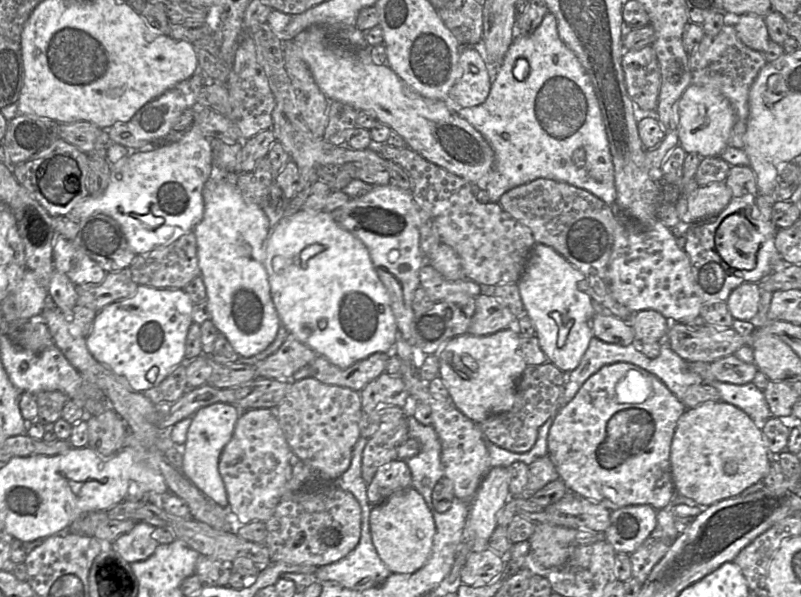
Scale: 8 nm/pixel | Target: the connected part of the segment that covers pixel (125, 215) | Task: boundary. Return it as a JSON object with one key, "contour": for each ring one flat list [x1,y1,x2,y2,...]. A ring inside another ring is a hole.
{"contour":[[192,124,178,141,166,142,146,152,131,151,120,162,113,164,105,191,98,197,88,195,66,216,83,219,94,213,104,213,119,223,134,253,145,254,193,231,201,221,204,214,203,190,212,170,211,141,201,134,197,125]]}

